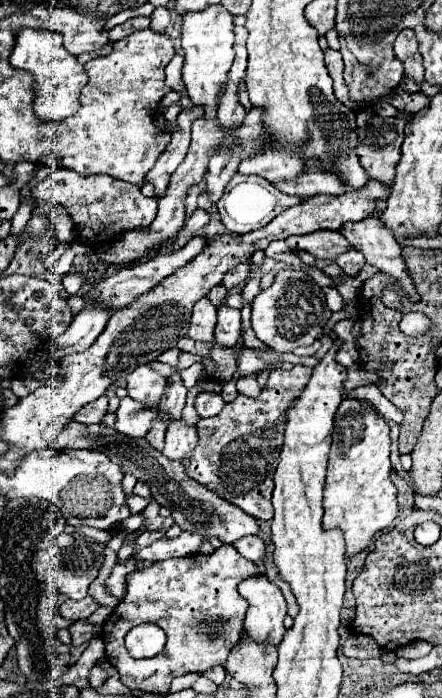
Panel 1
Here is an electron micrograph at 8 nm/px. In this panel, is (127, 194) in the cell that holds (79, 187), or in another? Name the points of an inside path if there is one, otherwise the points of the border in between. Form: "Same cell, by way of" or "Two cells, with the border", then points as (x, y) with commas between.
Same cell, by way of (101, 188)

